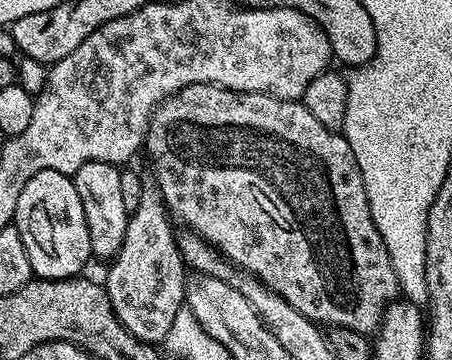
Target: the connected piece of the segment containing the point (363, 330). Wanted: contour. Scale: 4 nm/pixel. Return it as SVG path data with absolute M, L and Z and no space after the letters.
M189 85L163 101L152 115L146 132L144 153L150 156L154 164L153 176L171 214L177 220L179 217L189 232L218 250L230 264L237 265L242 272L255 277L276 295L292 303L300 315L322 327L346 327L363 335L373 334L382 324L386 306L399 296L400 290L396 271L392 271L392 259L388 259L388 251L384 247L384 239L380 239L380 231L376 231L376 223L372 223L372 215L368 211L368 195L364 191L364 179L360 175L356 155L352 155L352 147L348 147L341 132L324 127L324 123L319 123L312 116L312 111L302 106L301 100L281 101L279 97L269 97L263 93L241 93L221 89L218 85Z

